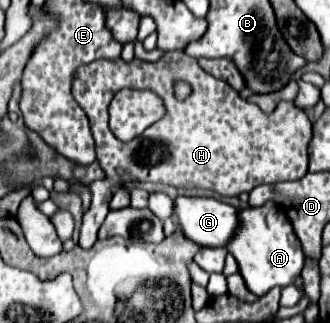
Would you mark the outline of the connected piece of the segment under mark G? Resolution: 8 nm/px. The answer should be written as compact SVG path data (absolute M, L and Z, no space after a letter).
M177 197L175 213L183 233L203 247L227 247L239 231L239 209L219 199Z

